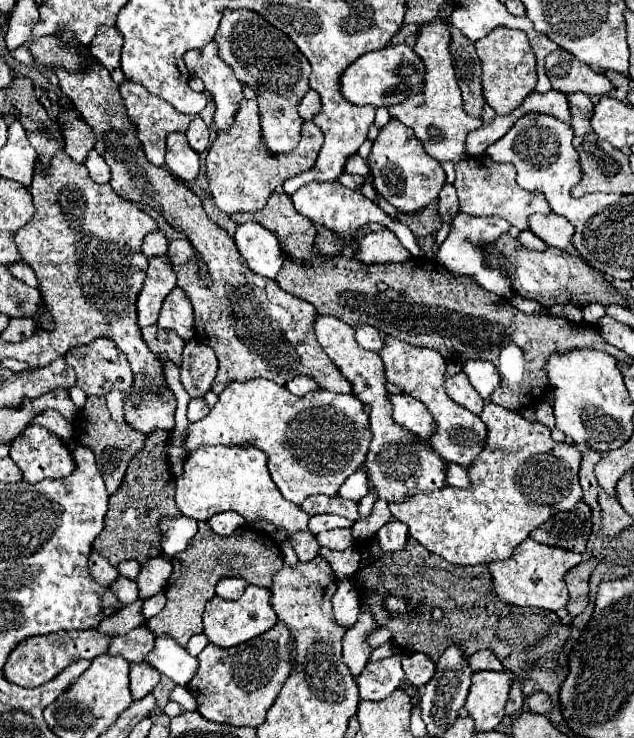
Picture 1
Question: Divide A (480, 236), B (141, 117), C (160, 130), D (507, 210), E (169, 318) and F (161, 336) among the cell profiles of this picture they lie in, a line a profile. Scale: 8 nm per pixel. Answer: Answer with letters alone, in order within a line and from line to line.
A
B C
D
E
F

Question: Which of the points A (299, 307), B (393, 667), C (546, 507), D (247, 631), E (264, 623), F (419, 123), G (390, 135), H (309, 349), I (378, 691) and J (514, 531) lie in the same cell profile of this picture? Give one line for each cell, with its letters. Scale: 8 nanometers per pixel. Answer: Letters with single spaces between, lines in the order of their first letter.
A H
B I
C J
D E
F
G

